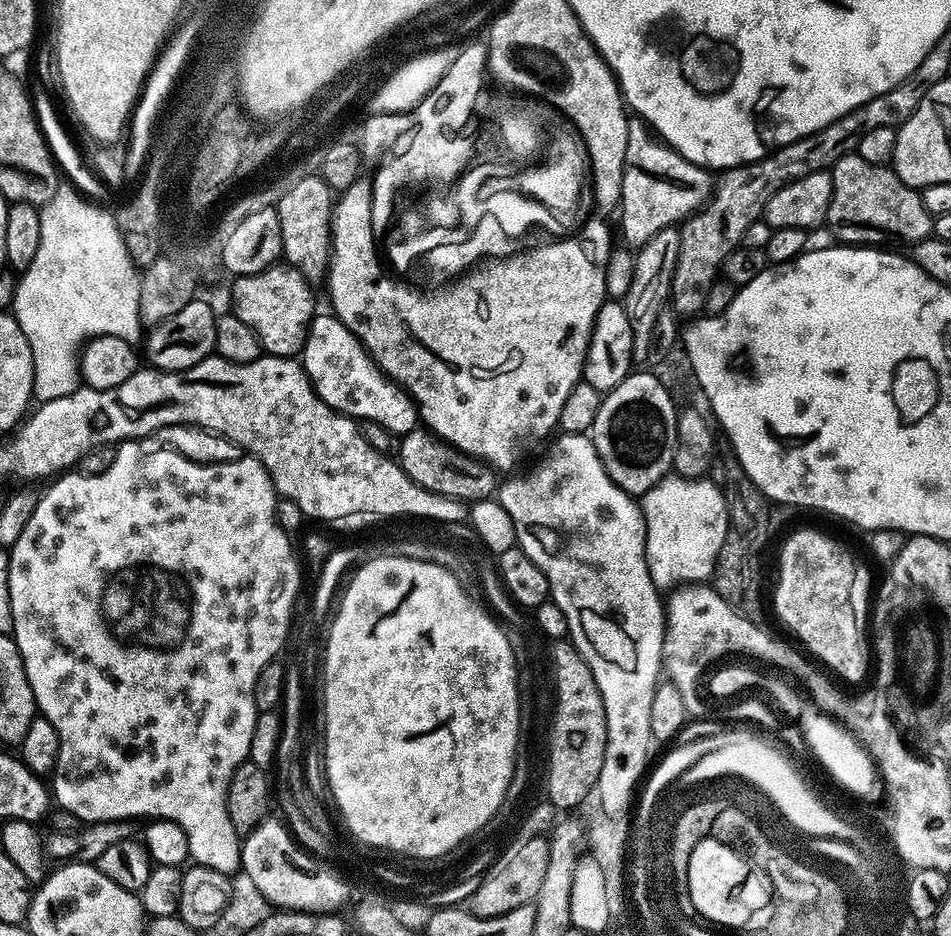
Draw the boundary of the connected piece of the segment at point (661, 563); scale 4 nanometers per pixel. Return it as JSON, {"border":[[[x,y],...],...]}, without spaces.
{"border":[[[669,474],[644,493],[639,501],[646,526],[646,562],[657,589],[676,590],[681,586],[696,586],[715,573],[720,551],[728,537],[728,500],[725,493],[720,493],[710,481],[708,478],[686,480]]]}

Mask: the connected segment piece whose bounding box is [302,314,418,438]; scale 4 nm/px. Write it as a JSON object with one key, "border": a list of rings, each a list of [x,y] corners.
{"border":[[[331,314],[313,315],[312,322],[308,325],[308,337],[305,338],[302,349],[302,367],[317,398],[326,406],[339,412],[340,415],[350,416],[357,422],[382,426],[396,438],[403,438],[409,432],[417,431],[418,413],[411,397],[384,376],[361,347],[360,341],[336,316]]]}

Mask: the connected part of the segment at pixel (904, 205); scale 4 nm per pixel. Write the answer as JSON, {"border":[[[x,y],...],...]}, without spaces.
{"border":[[[849,154],[832,165],[830,171],[832,197],[828,207],[829,225],[848,224],[844,228],[845,234],[852,236],[856,232],[860,242],[871,241],[868,239],[879,232],[911,242],[926,240],[933,235],[934,218],[926,210],[923,195],[917,189],[906,186],[906,182],[902,182],[891,167],[871,164],[858,155]]]}

